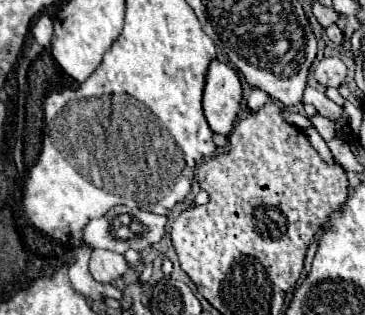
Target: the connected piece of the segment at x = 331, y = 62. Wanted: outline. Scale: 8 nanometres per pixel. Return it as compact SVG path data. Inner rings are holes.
M325 57L315 67L315 79L325 87L339 87L347 77L347 67L339 57Z

